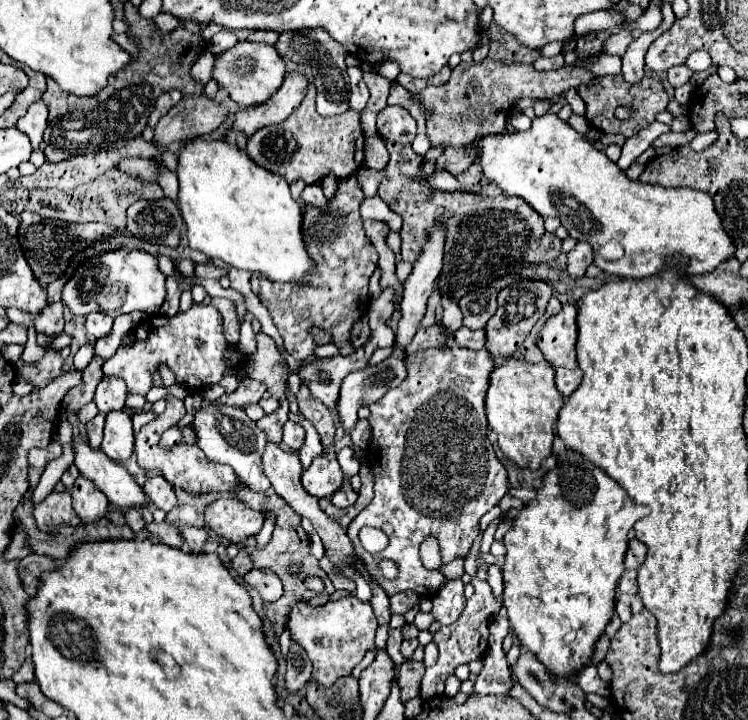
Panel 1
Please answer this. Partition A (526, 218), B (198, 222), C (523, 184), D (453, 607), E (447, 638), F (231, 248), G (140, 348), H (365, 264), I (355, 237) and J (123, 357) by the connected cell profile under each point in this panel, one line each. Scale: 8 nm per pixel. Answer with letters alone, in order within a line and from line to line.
A
B F
C
D
E
G J
H I

